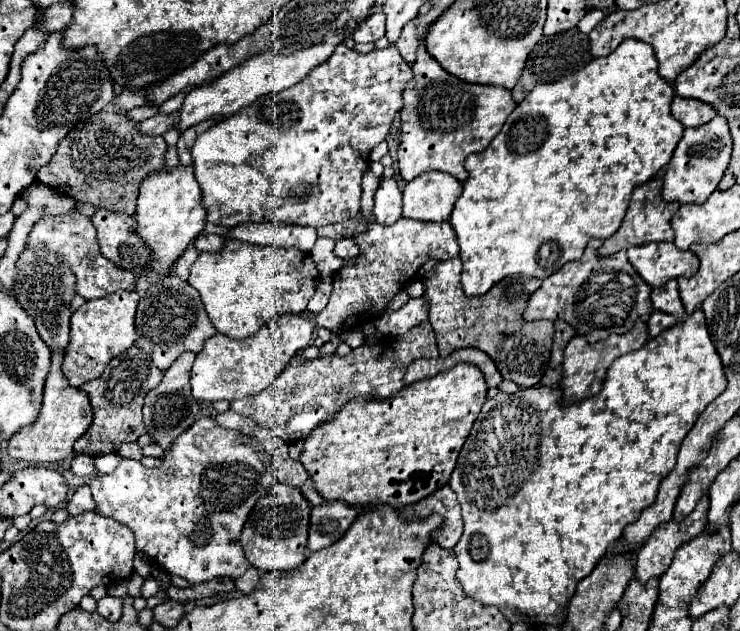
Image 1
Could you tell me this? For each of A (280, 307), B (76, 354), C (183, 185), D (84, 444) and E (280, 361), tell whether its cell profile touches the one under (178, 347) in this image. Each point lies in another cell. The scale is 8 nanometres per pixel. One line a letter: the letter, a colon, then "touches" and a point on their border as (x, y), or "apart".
A: touches (203, 305)
B: touches (134, 321)
C: touches (163, 275)
D: touches (149, 358)
E: touches (204, 343)

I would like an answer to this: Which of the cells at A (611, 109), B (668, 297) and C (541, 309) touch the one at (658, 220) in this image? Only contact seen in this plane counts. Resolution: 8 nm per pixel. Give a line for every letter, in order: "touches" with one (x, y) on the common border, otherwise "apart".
A: touches (624, 214)
B: apart
C: touches (602, 253)

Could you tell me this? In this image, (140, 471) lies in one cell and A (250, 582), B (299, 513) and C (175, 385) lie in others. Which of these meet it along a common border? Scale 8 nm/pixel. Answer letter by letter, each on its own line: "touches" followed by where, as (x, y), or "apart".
A: touches (243, 573)
B: touches (244, 524)
C: touches (181, 433)

